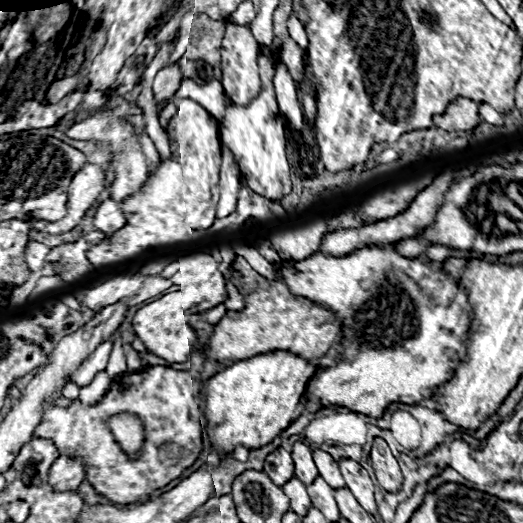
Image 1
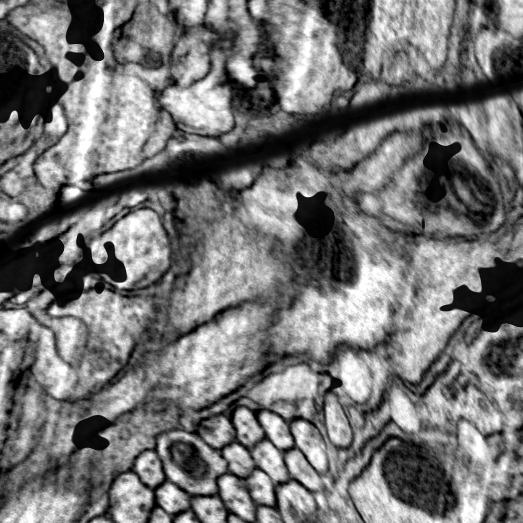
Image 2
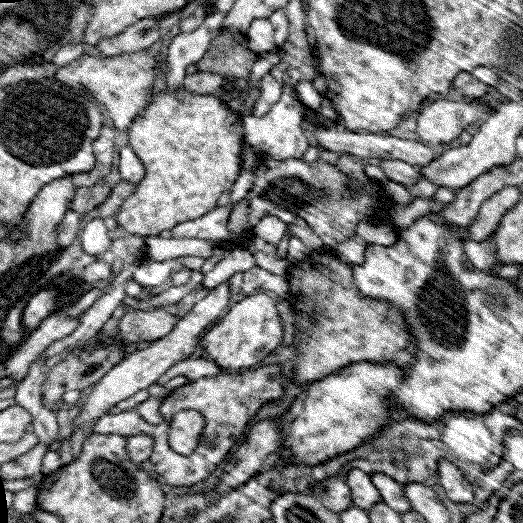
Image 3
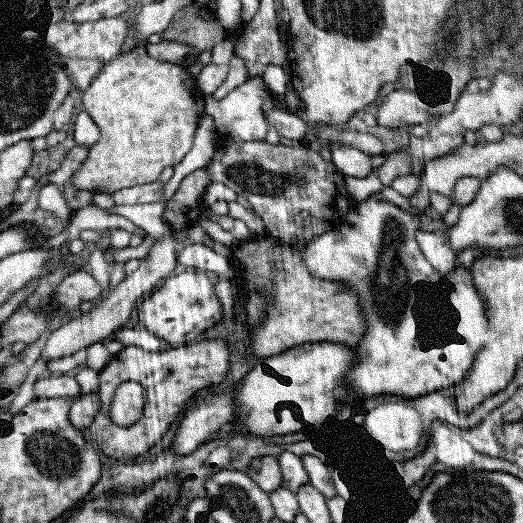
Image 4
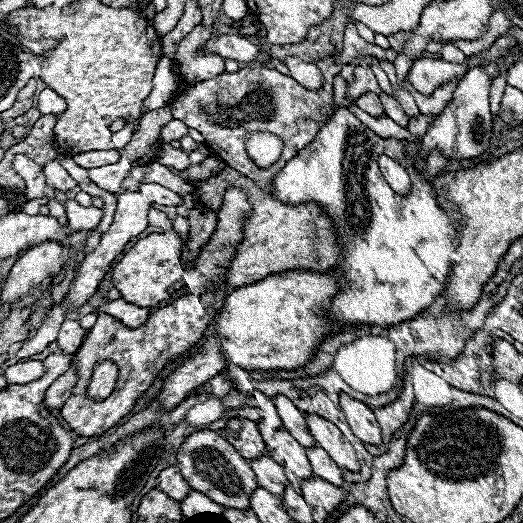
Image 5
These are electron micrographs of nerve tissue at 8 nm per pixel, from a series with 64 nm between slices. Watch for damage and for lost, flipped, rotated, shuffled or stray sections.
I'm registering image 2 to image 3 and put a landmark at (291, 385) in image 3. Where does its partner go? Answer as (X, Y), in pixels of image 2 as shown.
(177, 323)

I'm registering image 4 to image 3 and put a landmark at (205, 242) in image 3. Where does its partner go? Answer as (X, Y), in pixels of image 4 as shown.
(147, 210)

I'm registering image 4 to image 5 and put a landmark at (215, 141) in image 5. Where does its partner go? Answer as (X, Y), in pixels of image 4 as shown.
(257, 205)

